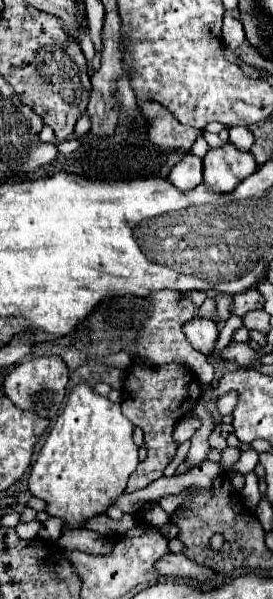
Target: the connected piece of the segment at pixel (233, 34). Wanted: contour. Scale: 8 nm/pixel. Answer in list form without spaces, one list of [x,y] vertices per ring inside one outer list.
[[[225,18],[223,20],[223,42],[225,46],[229,46],[229,50],[235,54],[235,50],[245,42],[245,32],[239,20],[235,18]]]

